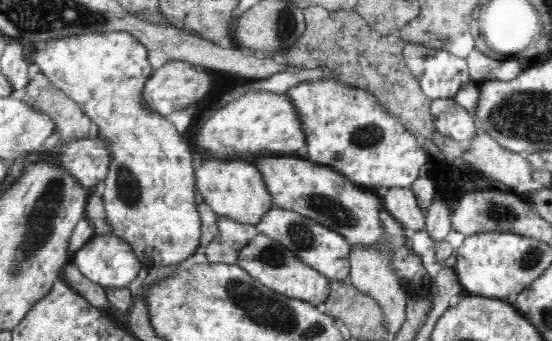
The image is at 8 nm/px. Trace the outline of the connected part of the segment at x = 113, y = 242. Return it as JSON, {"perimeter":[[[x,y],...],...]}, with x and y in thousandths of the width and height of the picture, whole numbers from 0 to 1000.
{"perimeter":[[[207,686],[170,689],[149,730],[127,754],[127,765],[138,774],[138,783],[149,804],[156,804],[159,818],[190,845],[226,845],[250,812],[250,801],[259,789],[259,774],[237,718]]]}

